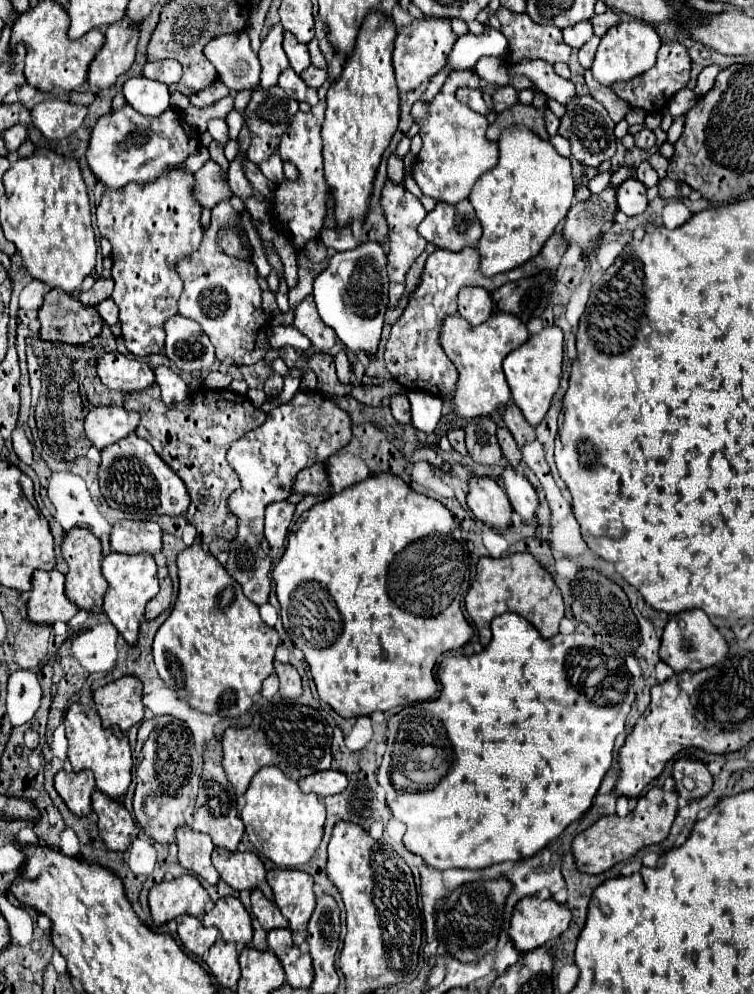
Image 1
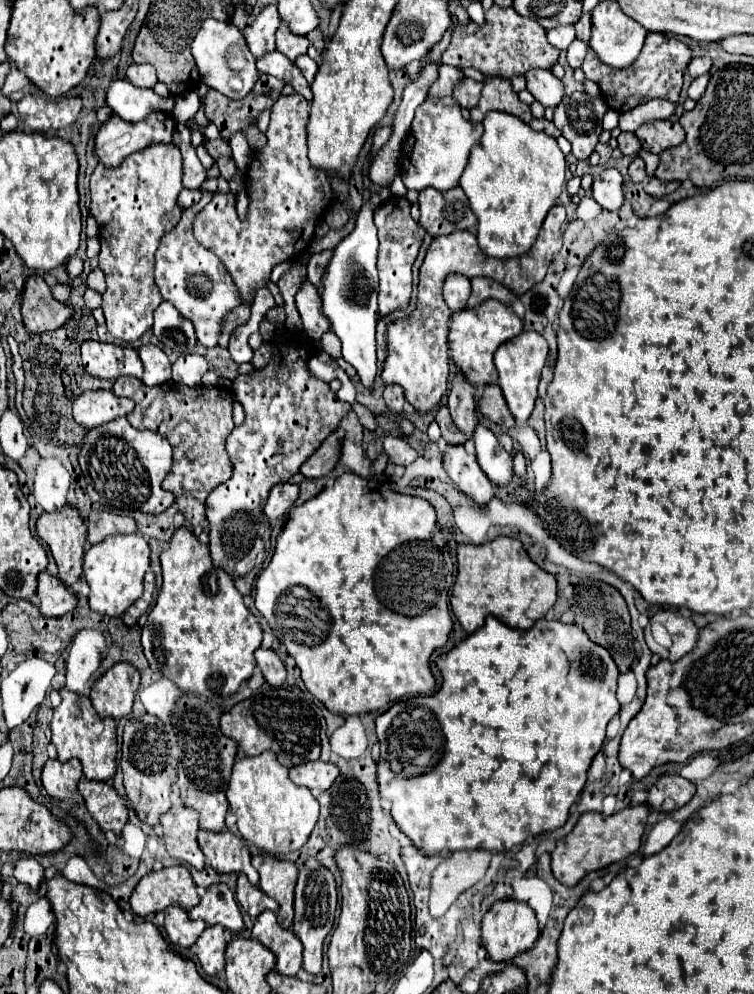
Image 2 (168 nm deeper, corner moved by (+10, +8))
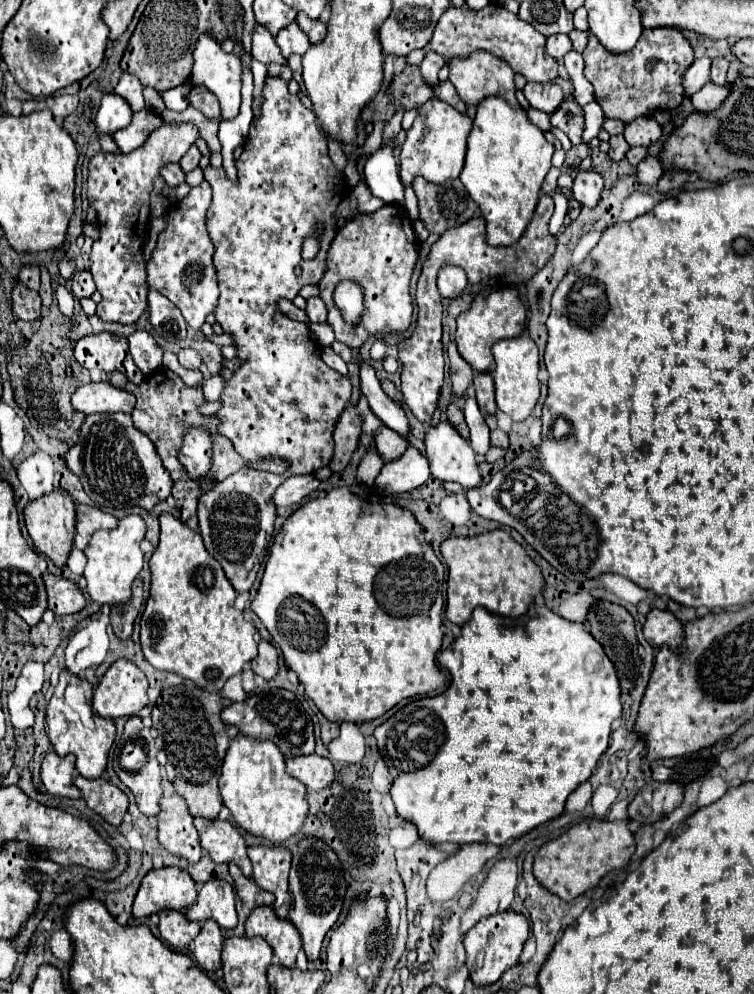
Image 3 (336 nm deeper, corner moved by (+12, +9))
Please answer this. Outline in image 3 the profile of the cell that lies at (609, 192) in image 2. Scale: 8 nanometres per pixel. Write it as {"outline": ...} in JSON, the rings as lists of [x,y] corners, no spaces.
{"outline":[[[578,172],[572,184],[572,196],[574,200],[580,202],[580,206],[588,206],[594,208],[600,200],[600,192],[602,192],[604,180],[598,172]]]}

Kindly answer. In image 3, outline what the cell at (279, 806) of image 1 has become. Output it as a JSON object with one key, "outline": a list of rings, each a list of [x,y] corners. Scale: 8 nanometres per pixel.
{"outline":[[[238,734],[226,750],[218,784],[222,800],[236,824],[254,836],[270,840],[272,844],[282,844],[296,834],[308,816],[304,784],[286,774],[284,756],[268,740]]]}

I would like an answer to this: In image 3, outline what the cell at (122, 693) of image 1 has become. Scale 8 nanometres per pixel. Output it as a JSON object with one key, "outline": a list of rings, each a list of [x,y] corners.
{"outline":[[[130,660],[114,662],[94,690],[92,710],[104,718],[136,716],[148,702],[148,680]]]}

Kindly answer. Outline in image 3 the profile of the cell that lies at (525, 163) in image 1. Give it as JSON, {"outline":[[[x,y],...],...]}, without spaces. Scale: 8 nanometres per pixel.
{"outline":[[[500,96],[484,98],[476,108],[476,118],[472,122],[472,130],[468,134],[468,150],[466,150],[466,162],[464,170],[460,174],[460,180],[464,182],[468,194],[472,200],[480,206],[482,216],[486,218],[486,234],[490,246],[508,246],[514,244],[520,234],[524,234],[534,210],[536,200],[542,192],[544,178],[548,170],[552,168],[550,160],[554,154],[554,146],[544,138],[544,132],[536,128],[524,110],[516,110],[508,106],[508,102]]]}

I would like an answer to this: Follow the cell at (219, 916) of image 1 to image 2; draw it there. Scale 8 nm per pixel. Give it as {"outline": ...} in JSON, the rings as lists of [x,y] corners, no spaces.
{"outline":[[[224,883],[210,885],[200,903],[188,915],[190,919],[202,919],[208,925],[222,925],[234,933],[244,927],[236,897]]]}

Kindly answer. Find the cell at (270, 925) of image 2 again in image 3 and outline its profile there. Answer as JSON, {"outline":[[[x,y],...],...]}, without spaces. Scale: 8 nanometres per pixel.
{"outline":[[[258,906],[252,910],[246,920],[246,936],[264,938],[274,950],[278,962],[288,968],[294,966],[296,954],[302,948],[300,932],[292,926],[290,920],[280,920],[272,906]]]}

